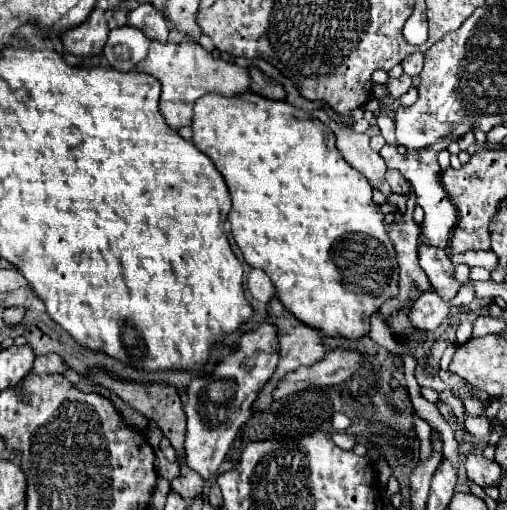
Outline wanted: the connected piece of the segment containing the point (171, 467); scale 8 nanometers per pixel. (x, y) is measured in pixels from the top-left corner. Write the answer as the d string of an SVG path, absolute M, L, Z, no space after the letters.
M155 451L155 469L157 469L157 475L167 477L169 481L179 475L179 465L177 465L177 461L175 461L175 463L167 461L161 451Z

